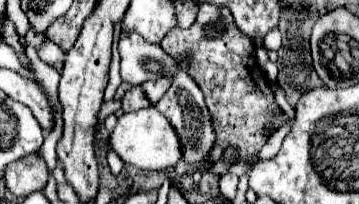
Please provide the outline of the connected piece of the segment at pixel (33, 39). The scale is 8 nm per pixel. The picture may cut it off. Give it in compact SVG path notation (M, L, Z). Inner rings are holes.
M29 25L29 31L27 31L27 35L25 35L25 45L31 45L35 51L39 51L39 47L43 45L43 43L47 43L49 39L47 39L47 33L37 33L35 29L33 29L33 25Z

